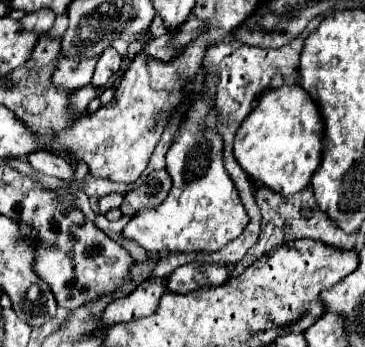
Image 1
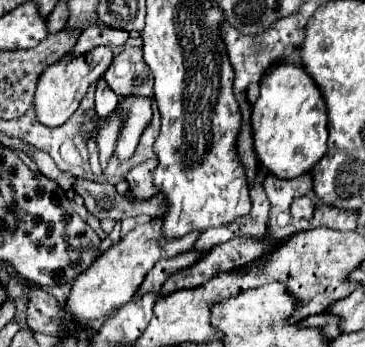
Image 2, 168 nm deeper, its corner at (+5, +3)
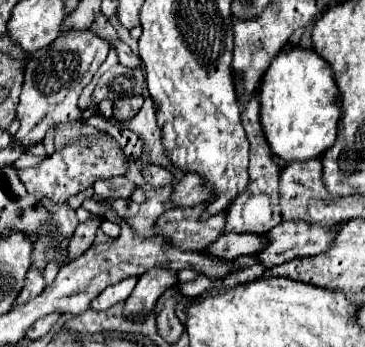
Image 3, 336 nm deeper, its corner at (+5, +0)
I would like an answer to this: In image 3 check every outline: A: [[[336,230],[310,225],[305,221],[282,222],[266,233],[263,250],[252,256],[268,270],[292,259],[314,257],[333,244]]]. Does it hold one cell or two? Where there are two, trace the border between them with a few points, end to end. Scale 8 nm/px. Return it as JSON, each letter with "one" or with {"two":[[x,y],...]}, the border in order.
{"A":"one"}

